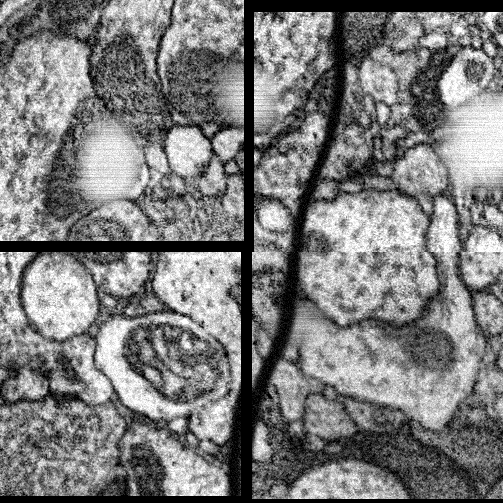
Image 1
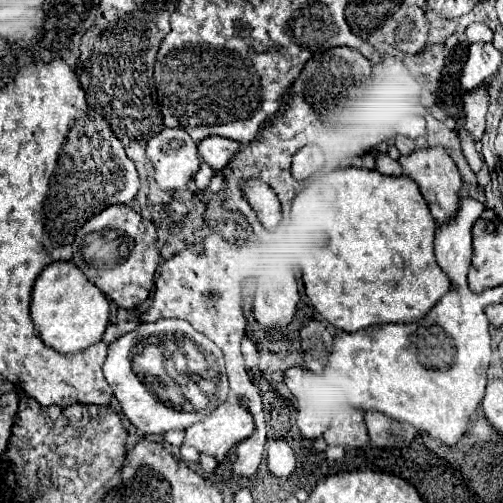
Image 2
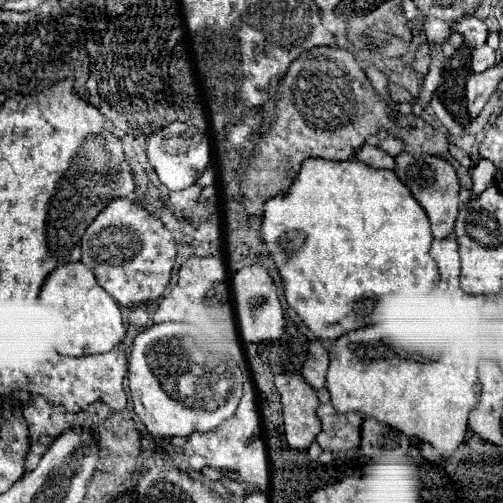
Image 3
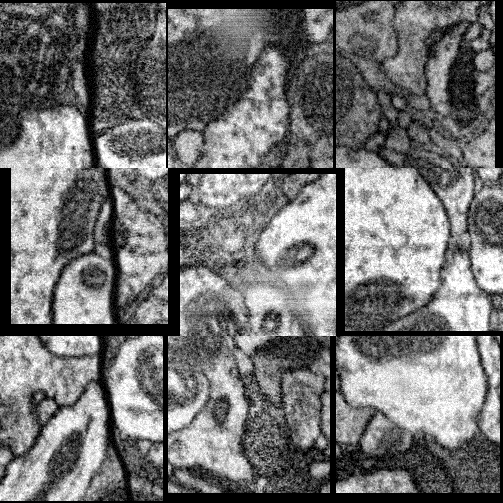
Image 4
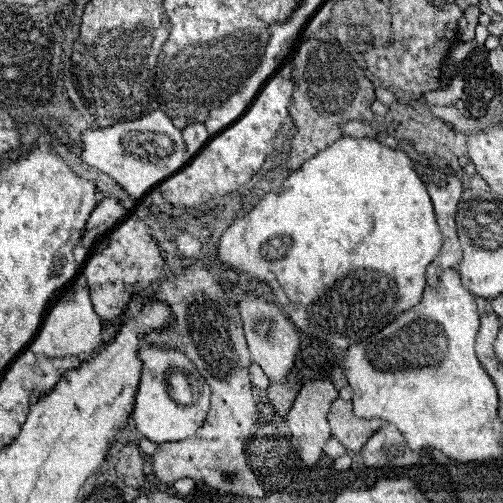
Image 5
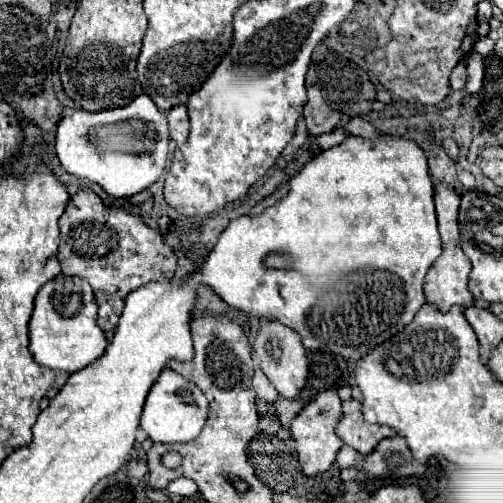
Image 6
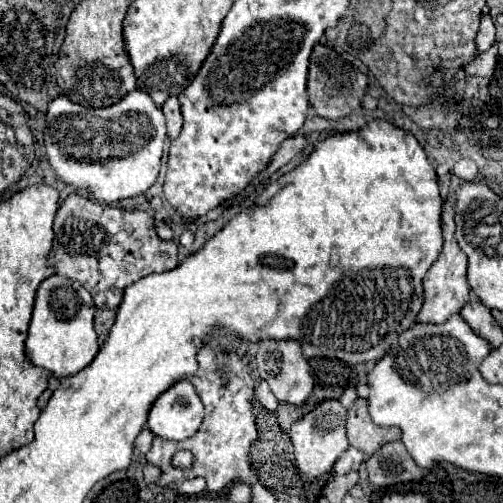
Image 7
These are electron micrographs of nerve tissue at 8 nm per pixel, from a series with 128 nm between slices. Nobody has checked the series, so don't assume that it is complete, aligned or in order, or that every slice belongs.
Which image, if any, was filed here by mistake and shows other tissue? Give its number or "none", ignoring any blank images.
none

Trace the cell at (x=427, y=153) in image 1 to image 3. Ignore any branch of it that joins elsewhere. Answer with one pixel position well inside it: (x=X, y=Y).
(x=434, y=183)

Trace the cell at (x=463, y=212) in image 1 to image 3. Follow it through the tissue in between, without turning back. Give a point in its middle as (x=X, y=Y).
(x=481, y=86)

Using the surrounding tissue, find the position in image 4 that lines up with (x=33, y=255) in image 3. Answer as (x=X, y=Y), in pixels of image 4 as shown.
(x=49, y=242)

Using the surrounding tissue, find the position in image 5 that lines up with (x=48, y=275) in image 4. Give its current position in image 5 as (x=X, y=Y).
(x=38, y=296)

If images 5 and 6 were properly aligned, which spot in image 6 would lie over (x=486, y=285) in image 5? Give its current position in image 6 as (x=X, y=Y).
(x=490, y=288)

